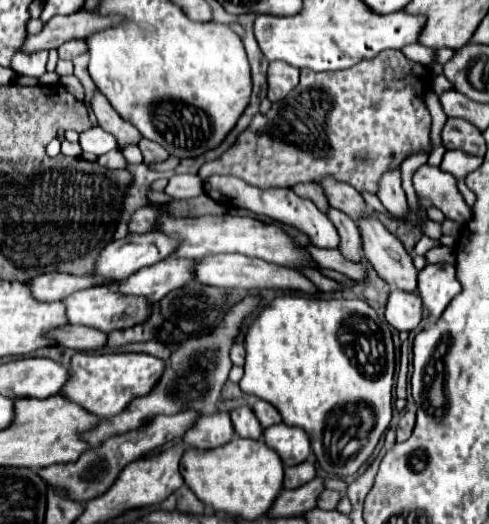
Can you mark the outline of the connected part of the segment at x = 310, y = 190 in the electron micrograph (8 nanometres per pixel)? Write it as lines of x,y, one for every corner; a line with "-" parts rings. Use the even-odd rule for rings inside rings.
300,183
298,187
294,187
294,193
300,195
300,197
310,199
318,209
322,209
322,213
326,213
330,209
328,199
324,195
324,189
320,185
316,185
316,183

